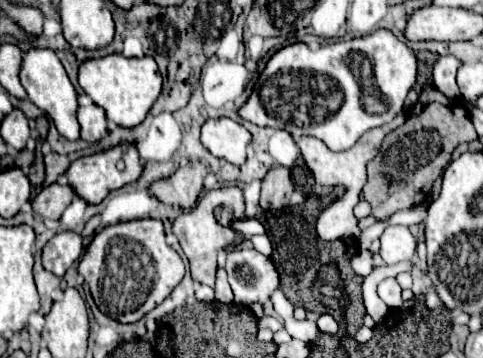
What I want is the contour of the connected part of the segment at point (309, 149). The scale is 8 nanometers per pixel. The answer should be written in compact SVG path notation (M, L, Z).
M396 117L392 123L386 123L386 125L382 125L382 127L376 127L376 129L372 129L372 131L364 133L364 135L358 139L358 143L356 143L354 147L350 147L348 151L344 151L344 153L330 151L330 149L328 149L320 139L316 139L316 137L300 137L300 139L298 139L298 147L300 147L302 157L304 157L306 165L310 167L310 171L312 171L312 175L314 175L314 179L316 179L318 185L326 185L326 187L344 185L345 193L346 189L348 189L348 191L352 191L354 195L360 195L362 187L366 185L366 163L376 157L376 151L380 149L384 135L386 135L388 131L392 131L394 127L402 125L402 121L404 121L402 117Z

